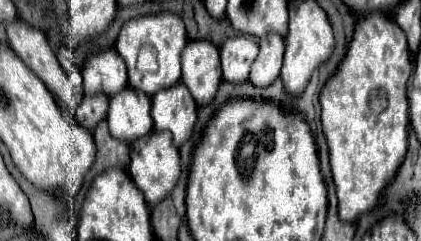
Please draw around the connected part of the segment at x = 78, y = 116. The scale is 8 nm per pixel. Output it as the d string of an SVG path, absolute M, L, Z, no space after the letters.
M93 94L93 96L85 96L83 102L71 112L71 118L81 124L87 130L93 130L97 126L99 120L103 120L107 116L107 94Z

